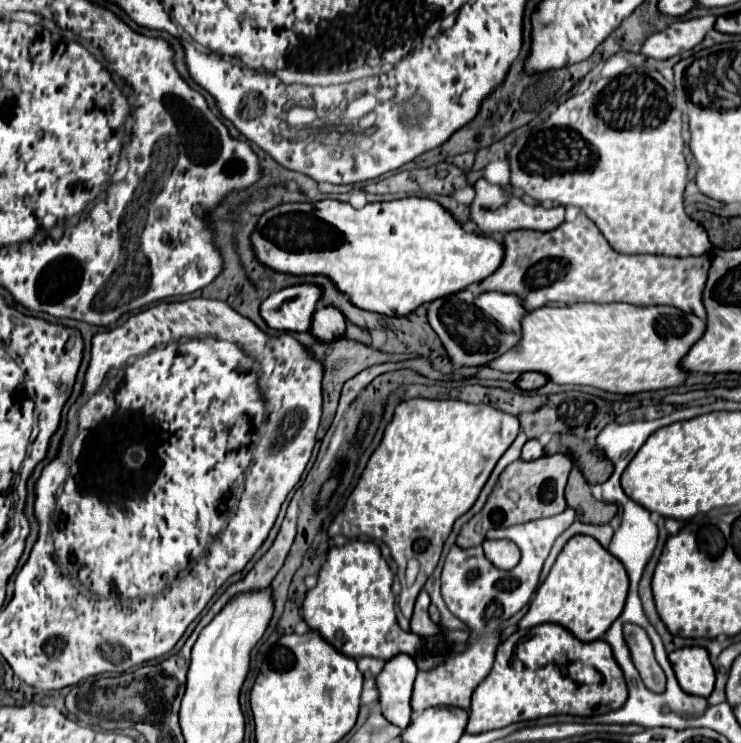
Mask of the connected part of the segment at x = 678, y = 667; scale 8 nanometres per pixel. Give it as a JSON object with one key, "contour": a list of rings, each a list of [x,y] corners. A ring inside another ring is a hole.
{"contour":[[[685,646],[669,654],[669,662],[675,670],[679,686],[687,694],[709,696],[715,686],[715,670],[709,660],[709,652],[699,646]]]}

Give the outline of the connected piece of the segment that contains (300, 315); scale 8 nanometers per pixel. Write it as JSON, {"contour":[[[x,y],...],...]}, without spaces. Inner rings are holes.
{"contour":[[[317,284],[287,286],[271,294],[261,304],[261,316],[271,328],[281,332],[309,330],[311,318],[321,294],[323,292]]]}

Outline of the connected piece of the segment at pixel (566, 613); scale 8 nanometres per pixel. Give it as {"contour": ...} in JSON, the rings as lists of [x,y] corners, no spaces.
{"contour":[[[573,536],[565,544],[545,582],[537,588],[527,614],[519,620],[517,626],[519,630],[527,630],[537,624],[555,622],[571,630],[579,640],[593,642],[601,638],[613,620],[621,614],[627,590],[629,576],[625,566],[597,540],[591,540],[591,536]]]}

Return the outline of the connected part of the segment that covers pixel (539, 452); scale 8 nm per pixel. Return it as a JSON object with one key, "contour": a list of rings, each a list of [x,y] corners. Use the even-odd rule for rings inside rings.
{"contour":[[[527,440],[523,446],[523,452],[521,452],[521,458],[523,460],[535,460],[535,458],[541,458],[543,454],[545,454],[545,450],[539,444],[539,440]]]}

